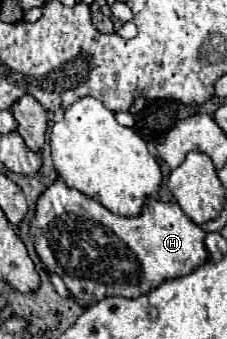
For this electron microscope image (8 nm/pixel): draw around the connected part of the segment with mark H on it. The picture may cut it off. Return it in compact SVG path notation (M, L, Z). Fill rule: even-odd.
M62 178L52 182L42 192L36 202L34 220L30 224L30 240L40 260L46 264L48 272L56 272L64 280L68 292L76 300L88 302L88 306L110 296L138 298L140 294L148 294L150 290L158 288L166 280L188 276L208 260L204 236L206 234L202 232L202 228L196 226L176 202L162 202L150 198L144 202L144 208L138 216L118 216L88 198L86 194L78 192L76 188L66 186Z

